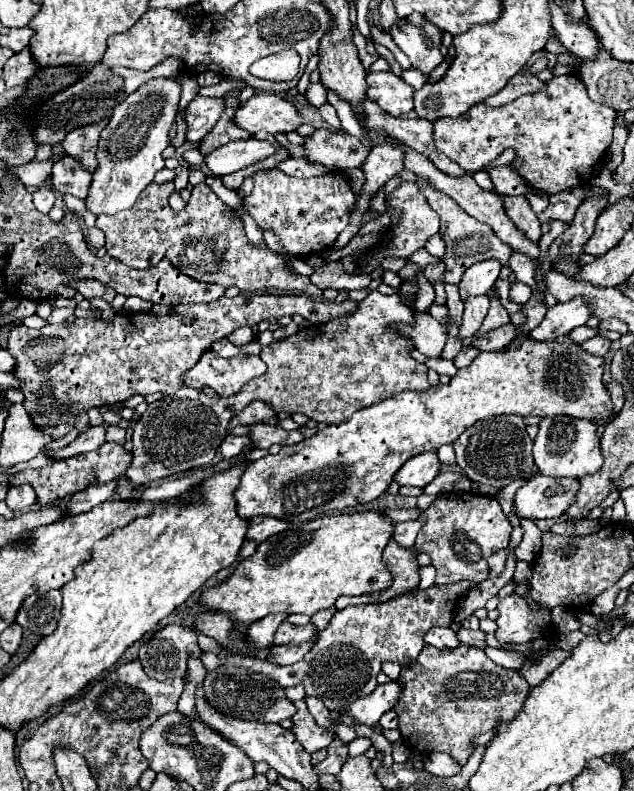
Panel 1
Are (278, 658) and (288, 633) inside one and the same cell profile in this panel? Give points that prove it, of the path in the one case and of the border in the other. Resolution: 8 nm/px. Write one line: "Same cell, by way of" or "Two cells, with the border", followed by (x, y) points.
Two cells, with the border (274, 645), (299, 645), (311, 641), (316, 637)

